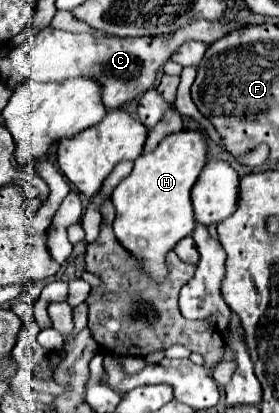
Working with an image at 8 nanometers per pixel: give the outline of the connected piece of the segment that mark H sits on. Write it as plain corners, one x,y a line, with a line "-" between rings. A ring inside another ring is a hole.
181,130
169,134
151,152
135,160
133,172
113,190
113,206
117,218
113,230
117,240
133,256
143,258
143,268
153,280
167,276
165,254
197,226
191,208
191,186
207,164
207,138
201,130

